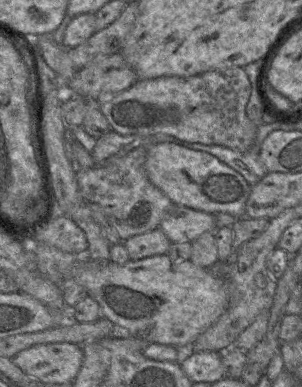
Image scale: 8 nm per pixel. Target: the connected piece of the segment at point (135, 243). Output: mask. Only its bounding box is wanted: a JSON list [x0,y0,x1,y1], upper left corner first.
[123,228,171,260]

